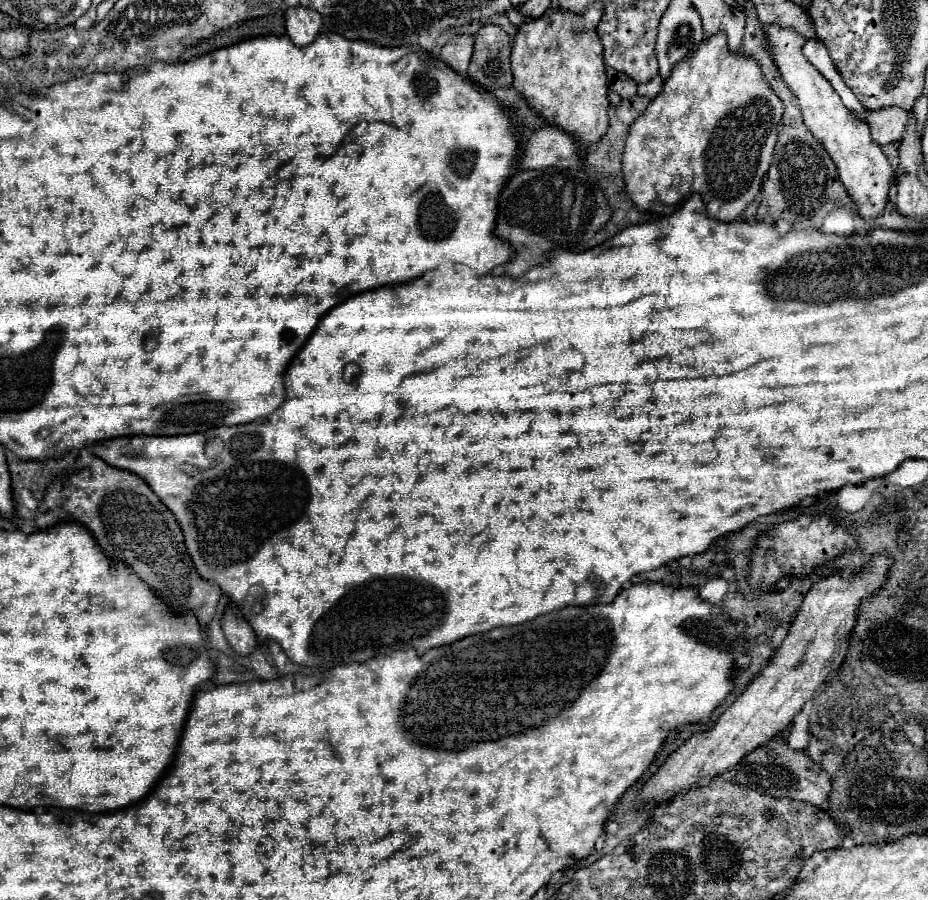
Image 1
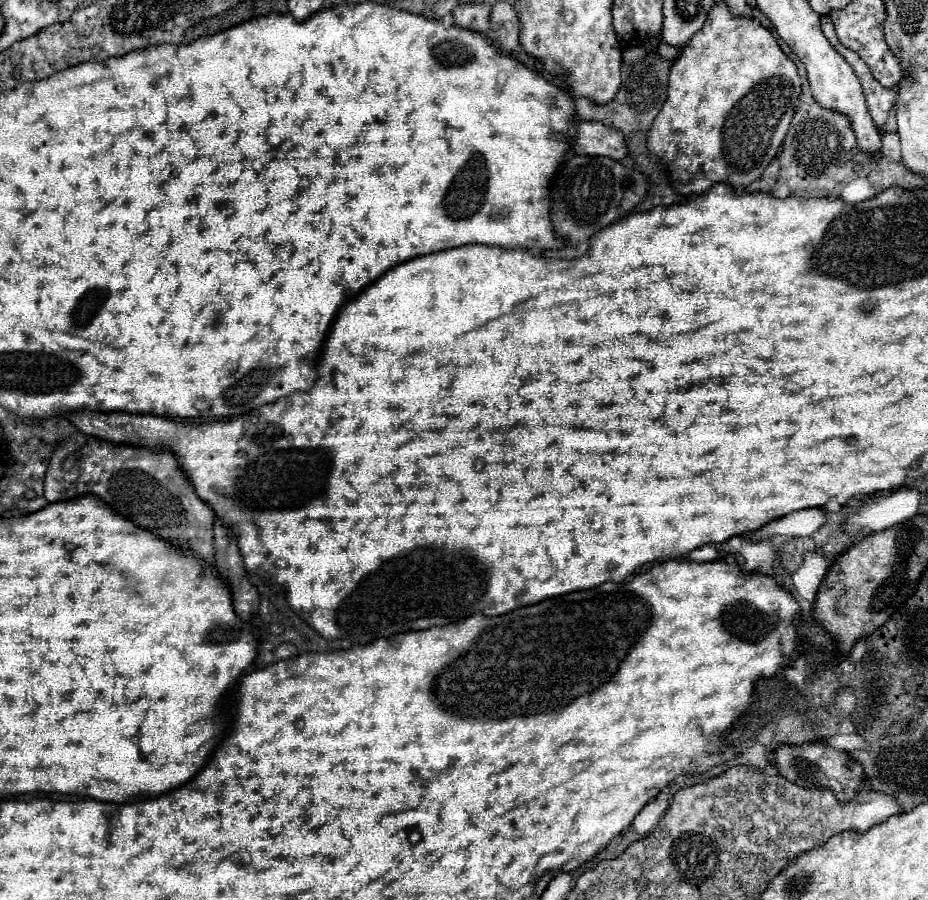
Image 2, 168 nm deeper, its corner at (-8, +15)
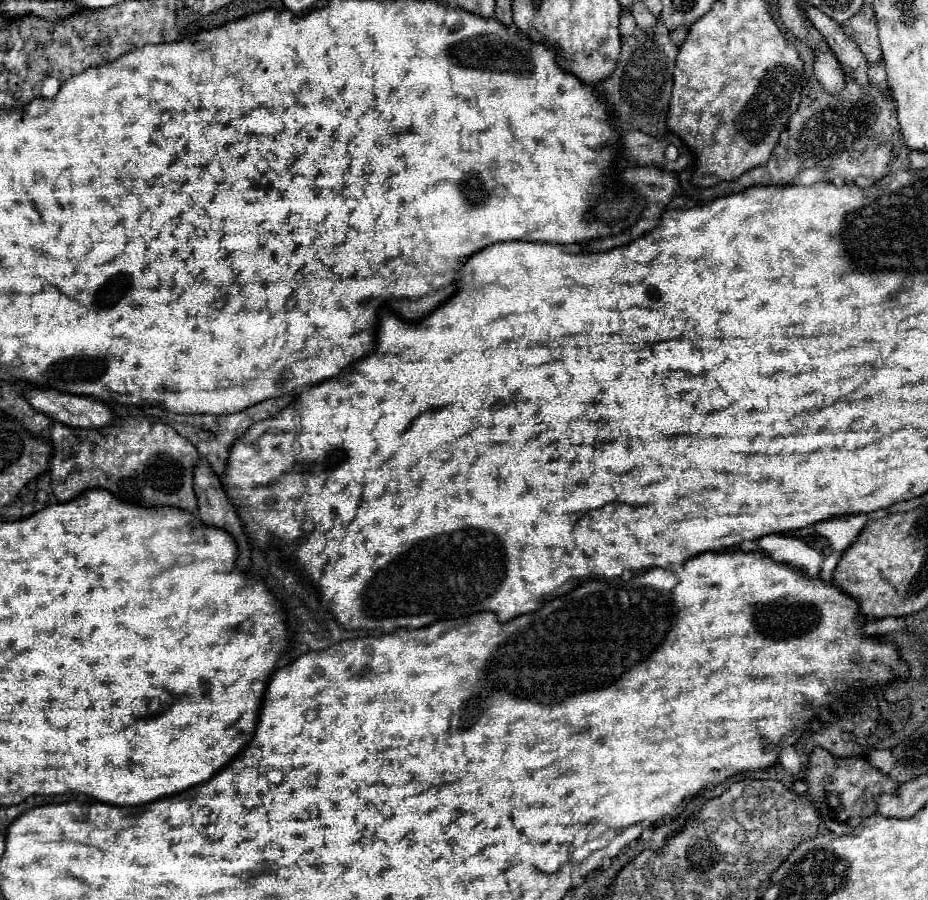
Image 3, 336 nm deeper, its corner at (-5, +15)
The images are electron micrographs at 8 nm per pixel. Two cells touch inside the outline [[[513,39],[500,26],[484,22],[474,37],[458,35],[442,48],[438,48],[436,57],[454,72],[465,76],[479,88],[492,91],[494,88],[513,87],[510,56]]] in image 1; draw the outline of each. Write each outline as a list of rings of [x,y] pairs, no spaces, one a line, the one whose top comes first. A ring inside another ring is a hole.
[[[484,22],[474,34],[474,53],[469,62],[467,78],[479,88],[492,91],[494,88],[513,87],[510,56],[513,39],[500,26]]]
[[[458,35],[452,38],[442,48],[438,48],[436,57],[446,66],[452,68],[460,76],[467,77],[469,62],[474,53],[473,38],[466,35]]]

